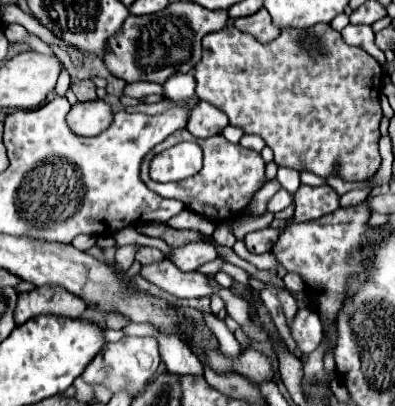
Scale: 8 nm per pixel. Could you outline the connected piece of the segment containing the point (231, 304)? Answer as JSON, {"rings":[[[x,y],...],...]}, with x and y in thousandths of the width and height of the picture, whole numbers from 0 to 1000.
{"rings":[[[527,677],[527,687],[537,692],[537,702],[547,707],[547,727],[557,727],[562,736],[567,736],[567,746],[572,746],[572,766],[577,766],[577,776],[597,791],[597,796],[608,796],[613,805],[628,805],[628,800],[638,800],[638,781],[633,781],[633,761],[628,761],[628,746],[623,741],[613,741],[613,732],[597,732],[592,722],[582,722],[577,712],[567,712],[567,707],[557,707],[552,697],[542,697],[542,677]]]}

